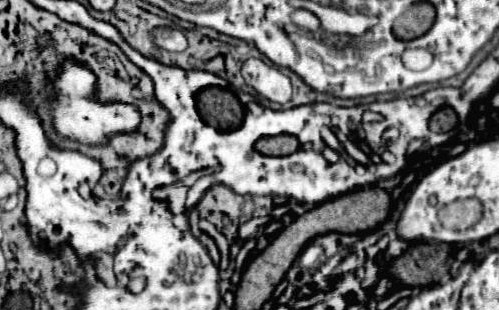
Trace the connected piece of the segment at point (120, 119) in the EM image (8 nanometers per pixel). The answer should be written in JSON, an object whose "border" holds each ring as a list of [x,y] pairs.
{"border":[[[67,61],[63,65],[61,75],[55,81],[57,97],[51,103],[53,127],[61,137],[69,137],[69,139],[75,139],[75,141],[87,143],[87,145],[99,145],[119,131],[137,129],[139,113],[133,105],[123,105],[123,103],[101,105],[101,103],[93,101],[93,91],[95,91],[95,75],[85,65]]]}

